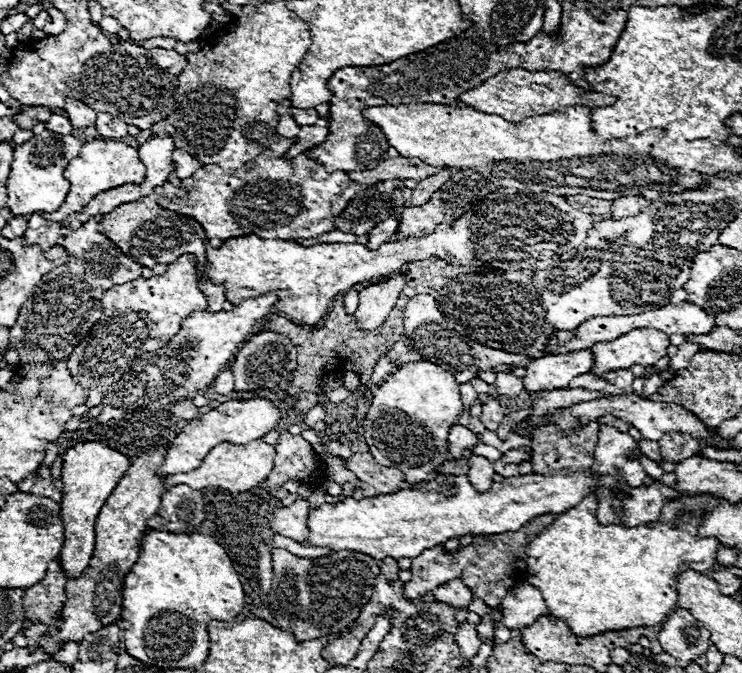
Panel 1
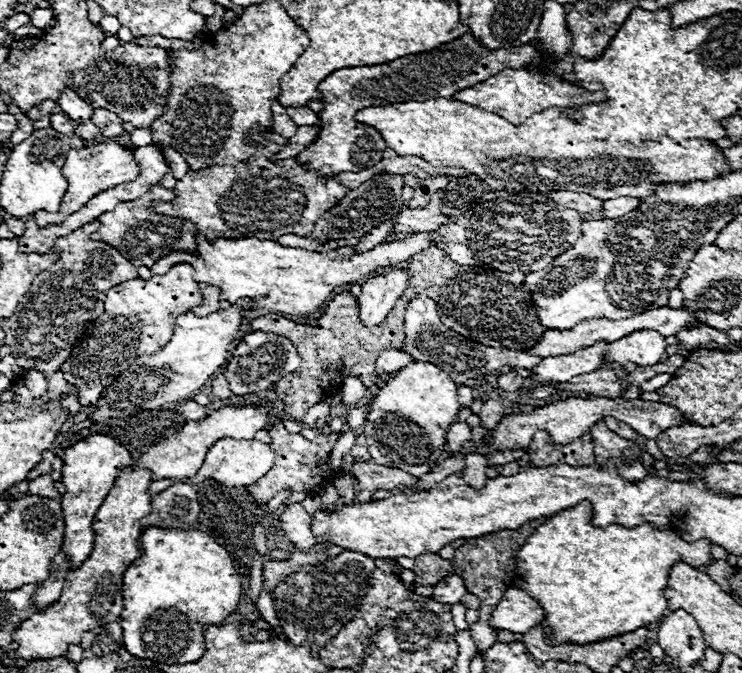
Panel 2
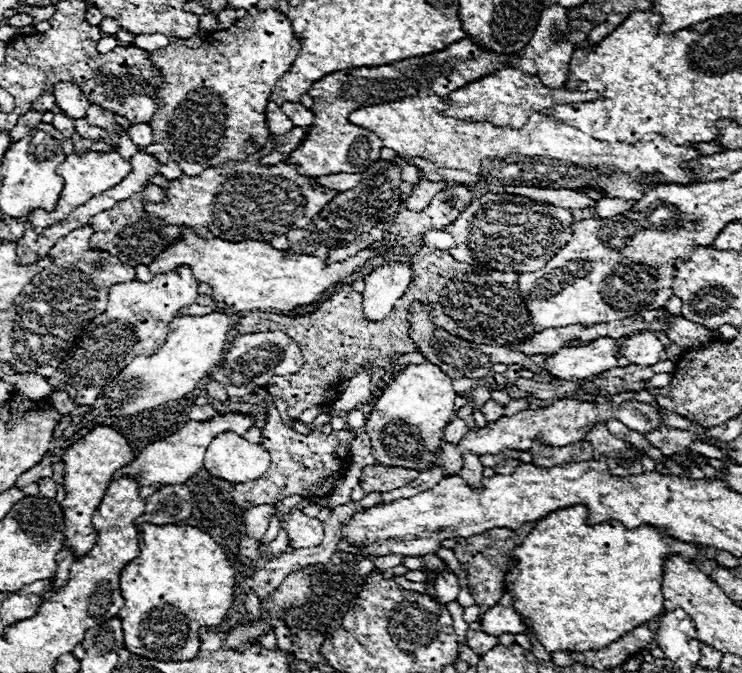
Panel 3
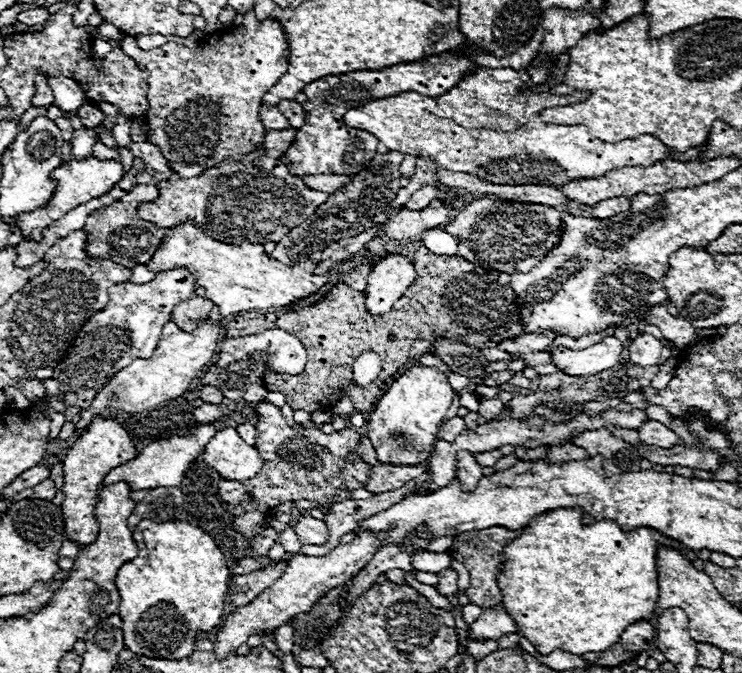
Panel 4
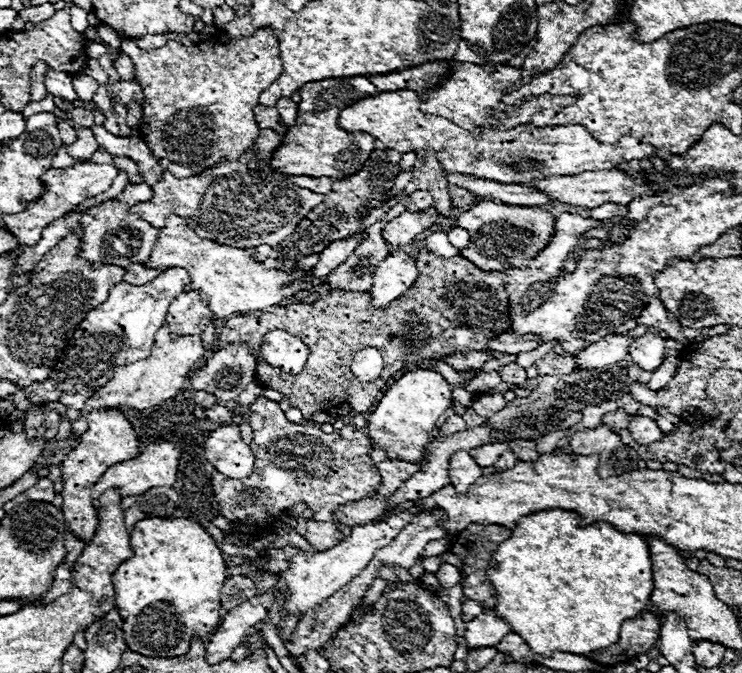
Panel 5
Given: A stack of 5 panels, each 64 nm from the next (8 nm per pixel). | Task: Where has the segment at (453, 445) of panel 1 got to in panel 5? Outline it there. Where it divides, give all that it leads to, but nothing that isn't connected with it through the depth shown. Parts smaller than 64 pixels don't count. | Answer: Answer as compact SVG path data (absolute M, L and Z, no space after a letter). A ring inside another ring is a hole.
M458 414L448 416L448 418L444 420L444 424L440 426L440 434L442 434L442 436L446 436L446 434L454 434L454 432L464 432L464 430L468 430L468 426L466 426L464 418L458 416Z

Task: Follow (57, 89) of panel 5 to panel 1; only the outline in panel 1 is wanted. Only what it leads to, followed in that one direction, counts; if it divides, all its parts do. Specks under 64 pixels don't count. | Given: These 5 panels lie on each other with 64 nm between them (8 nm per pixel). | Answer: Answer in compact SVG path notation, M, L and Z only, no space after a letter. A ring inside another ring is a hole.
M66 98L66 106L64 106L70 122L74 128L86 128L92 126L96 122L96 110L92 110L90 106L86 106L84 102L76 100L76 98Z

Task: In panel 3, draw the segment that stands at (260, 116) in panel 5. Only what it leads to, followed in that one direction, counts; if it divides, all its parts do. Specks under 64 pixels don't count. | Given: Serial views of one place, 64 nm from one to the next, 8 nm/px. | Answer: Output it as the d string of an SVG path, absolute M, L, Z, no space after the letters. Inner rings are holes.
M268 102L266 106L266 124L270 134L286 134L290 132L290 128L294 128L290 118L286 118L286 114L282 114L280 106L274 102Z

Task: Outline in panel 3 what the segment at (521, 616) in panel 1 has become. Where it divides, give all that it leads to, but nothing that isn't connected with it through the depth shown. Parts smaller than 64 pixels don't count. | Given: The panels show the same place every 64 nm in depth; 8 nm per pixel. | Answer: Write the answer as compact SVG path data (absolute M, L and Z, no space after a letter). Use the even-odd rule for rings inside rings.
M504 594L504 598L498 602L498 606L490 608L482 620L480 630L488 636L500 636L500 634L524 634L526 624L512 608L512 596Z

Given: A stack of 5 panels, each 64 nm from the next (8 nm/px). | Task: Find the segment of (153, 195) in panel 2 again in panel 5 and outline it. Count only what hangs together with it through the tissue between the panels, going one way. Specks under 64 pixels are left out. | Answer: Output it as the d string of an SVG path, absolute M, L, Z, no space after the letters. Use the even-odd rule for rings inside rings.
M128 184L124 192L114 200L88 208L88 212L84 212L84 216L80 218L80 228L74 230L80 236L78 256L86 258L88 262L108 262L120 268L126 268L130 262L146 262L158 230L148 222L142 222L142 218L134 218L134 214L130 214L128 210L136 202L144 202L150 196L152 188L148 184Z

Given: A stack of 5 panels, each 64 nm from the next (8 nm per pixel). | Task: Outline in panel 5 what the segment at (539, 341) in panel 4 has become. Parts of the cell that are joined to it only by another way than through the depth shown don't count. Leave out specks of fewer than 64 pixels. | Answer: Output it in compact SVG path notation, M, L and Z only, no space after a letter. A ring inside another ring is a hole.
M502 332L494 338L490 338L488 342L488 350L492 352L500 352L500 354L520 354L520 352L530 352L536 350L540 344L534 336L516 336L510 332Z

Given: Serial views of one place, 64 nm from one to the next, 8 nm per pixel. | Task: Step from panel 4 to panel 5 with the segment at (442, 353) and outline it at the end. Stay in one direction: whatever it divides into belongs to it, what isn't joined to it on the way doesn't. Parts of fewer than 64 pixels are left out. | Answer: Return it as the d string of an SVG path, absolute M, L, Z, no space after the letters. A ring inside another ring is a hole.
M454 352L446 356L446 360L456 370L480 370L488 360L488 352L466 352L466 354Z

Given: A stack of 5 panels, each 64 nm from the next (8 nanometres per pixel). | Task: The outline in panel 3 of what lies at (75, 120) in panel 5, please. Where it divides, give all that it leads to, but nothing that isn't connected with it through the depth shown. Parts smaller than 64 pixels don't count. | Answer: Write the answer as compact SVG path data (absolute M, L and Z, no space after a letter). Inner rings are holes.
M94 104L88 106L84 118L86 118L86 122L88 122L90 126L100 126L100 128L104 128L106 132L114 132L114 130L118 128L118 124L116 124L116 120L114 120L114 114L108 112L108 110L104 110L104 108L100 108L100 106L94 106Z

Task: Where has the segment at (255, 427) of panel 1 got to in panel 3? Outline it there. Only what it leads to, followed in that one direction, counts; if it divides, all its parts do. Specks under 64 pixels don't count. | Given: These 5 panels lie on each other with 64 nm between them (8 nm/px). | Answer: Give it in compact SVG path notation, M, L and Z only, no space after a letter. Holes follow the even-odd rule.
M218 414L214 420L208 420L208 422L188 422L180 432L146 446L142 454L130 464L126 464L124 468L120 468L112 480L124 478L124 476L132 476L132 478L138 476L140 486L184 484L190 476L194 476L202 468L204 452L212 438L216 438L220 432L226 432L226 430L234 430L238 436L242 436L246 430L250 430L250 426L254 426L254 422L256 422L254 416L244 416L244 414Z

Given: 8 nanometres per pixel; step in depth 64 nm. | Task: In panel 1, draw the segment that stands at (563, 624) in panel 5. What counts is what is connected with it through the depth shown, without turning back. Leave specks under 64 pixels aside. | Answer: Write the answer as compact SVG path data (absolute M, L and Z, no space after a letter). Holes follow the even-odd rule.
M710 494L682 496L674 502L666 502L660 522L626 528L620 524L600 526L596 520L598 500L588 496L578 506L560 514L550 526L536 534L526 546L526 582L542 592L548 606L550 618L560 618L568 624L570 632L580 638L590 638L604 632L656 626L668 618L676 606L676 574L682 570L706 572L716 566L716 548L720 546L714 538L696 538L696 526L704 508L712 508L716 500Z

